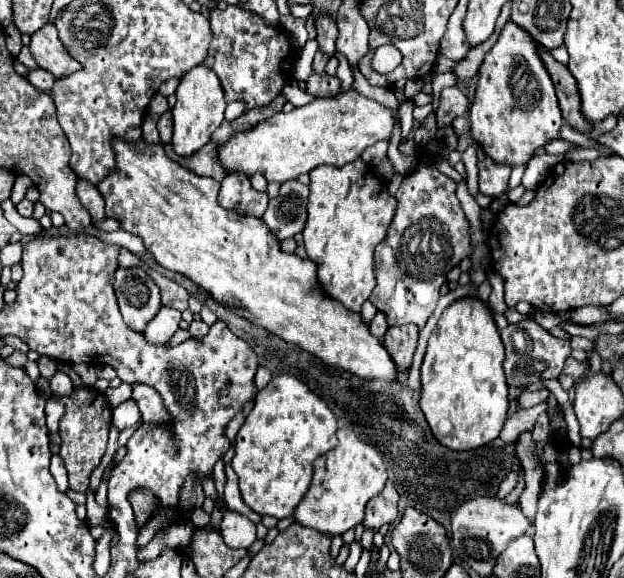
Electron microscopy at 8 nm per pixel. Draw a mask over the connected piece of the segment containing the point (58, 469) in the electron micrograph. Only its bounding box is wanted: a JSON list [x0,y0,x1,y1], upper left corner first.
[51,454,69,494]

